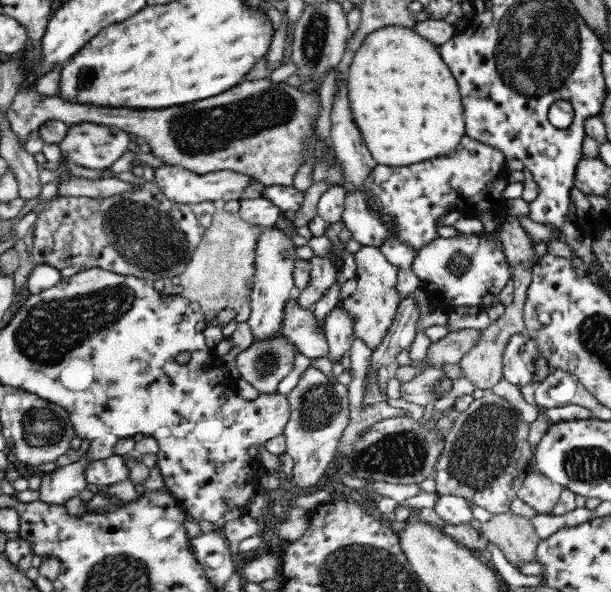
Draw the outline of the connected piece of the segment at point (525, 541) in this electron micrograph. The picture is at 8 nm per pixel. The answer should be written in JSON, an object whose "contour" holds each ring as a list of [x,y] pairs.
{"contour":[[[508,509],[504,513],[491,515],[490,519],[484,522],[479,529],[488,539],[488,541],[498,546],[506,559],[517,569],[526,562],[535,560],[535,551],[539,542],[542,540],[534,527],[531,518],[518,515]]]}

